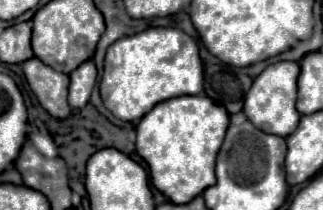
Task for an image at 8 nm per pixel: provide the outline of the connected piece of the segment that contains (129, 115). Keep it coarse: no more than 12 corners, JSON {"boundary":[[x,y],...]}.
{"boundary":[[180,28],[116,40],[100,94],[134,122],[200,94],[198,44]]}

